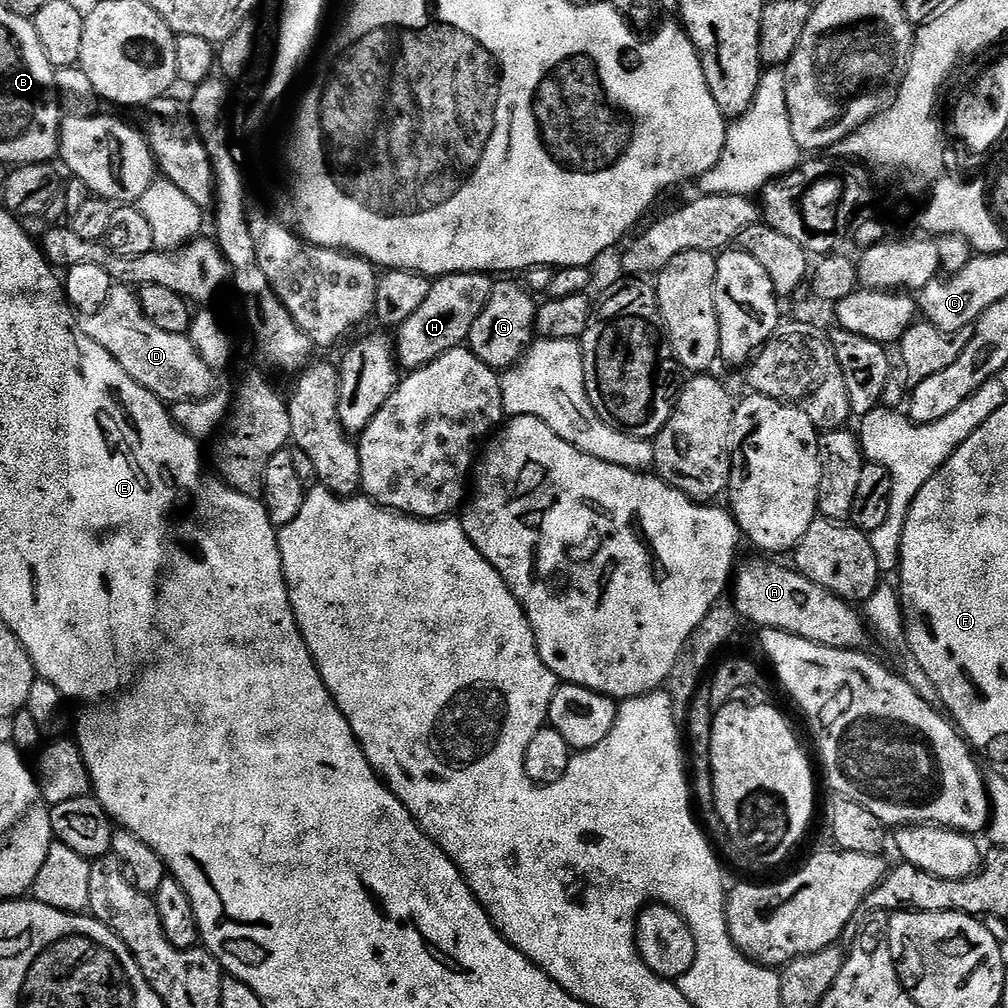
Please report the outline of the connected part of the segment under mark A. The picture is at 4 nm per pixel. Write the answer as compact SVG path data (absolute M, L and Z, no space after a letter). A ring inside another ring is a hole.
M748 560L735 569L730 584L731 603L741 621L757 624L757 629L773 628L806 638L815 644L831 648L860 650L870 640L866 621L847 600L830 594L822 586L810 582L795 567L767 564L764 560Z

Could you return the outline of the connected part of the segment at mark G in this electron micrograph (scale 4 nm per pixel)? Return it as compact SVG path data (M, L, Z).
M497 279L492 285L490 302L486 302L486 310L478 314L478 322L474 322L470 330L467 347L472 349L479 360L486 362L486 366L497 370L516 367L534 343L537 311L537 297L529 292L519 279Z

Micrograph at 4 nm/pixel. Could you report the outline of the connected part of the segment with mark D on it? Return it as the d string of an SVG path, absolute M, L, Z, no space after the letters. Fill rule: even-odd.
M113 283L102 310L83 317L82 327L84 333L94 338L94 342L98 342L98 346L102 346L102 350L106 350L106 354L110 354L110 358L138 382L138 386L150 390L150 394L169 405L183 400L201 400L213 391L213 369L202 362L187 335L158 330L158 326L146 318L139 295L127 284Z

